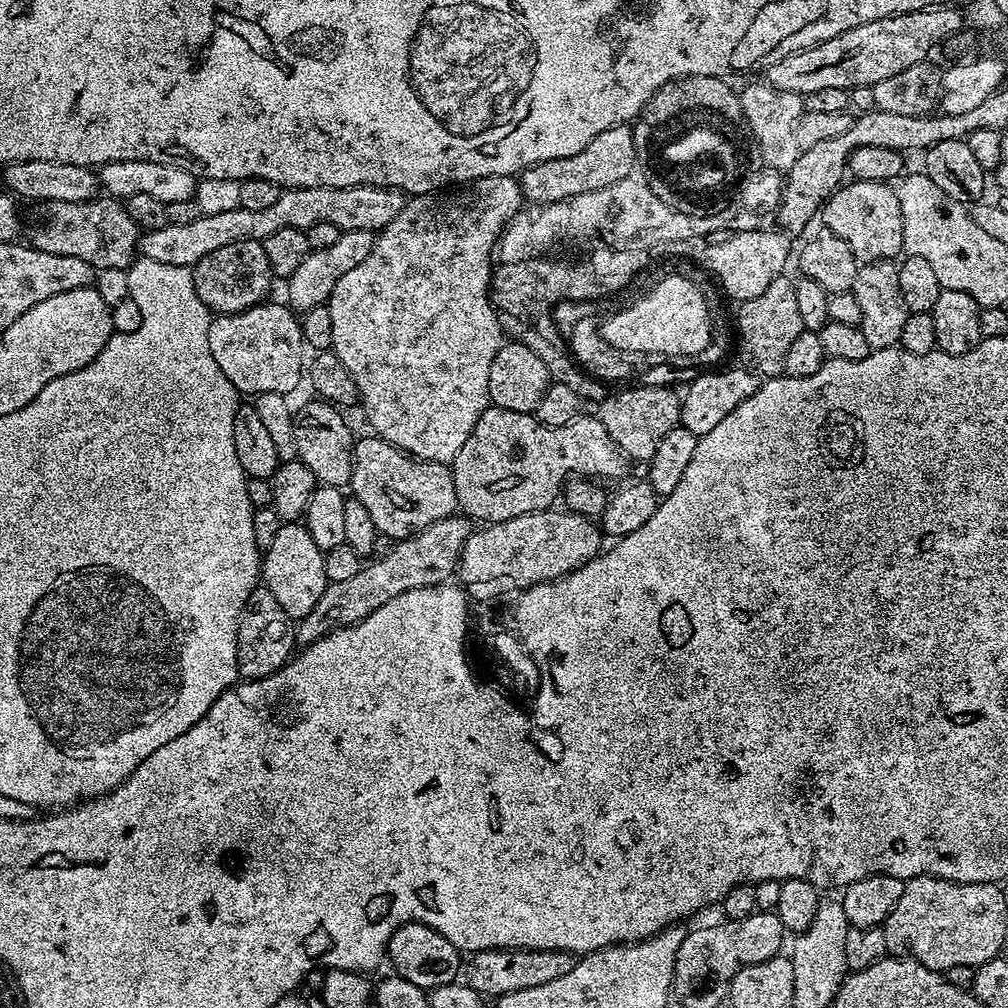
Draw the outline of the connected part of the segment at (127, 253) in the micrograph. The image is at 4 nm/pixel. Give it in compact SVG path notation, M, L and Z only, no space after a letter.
M97 198L86 202L54 202L47 201L43 205L44 224L40 224L32 232L31 247L46 254L69 255L70 250L76 254L87 254L89 257L101 256L104 262L131 261L137 255L142 229L130 218L127 207L115 198Z

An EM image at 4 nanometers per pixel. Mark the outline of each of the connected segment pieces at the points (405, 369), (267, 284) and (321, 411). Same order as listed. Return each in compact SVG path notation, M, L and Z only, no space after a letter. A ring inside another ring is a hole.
M487 176L465 183L463 186L453 187L451 190L437 190L423 196L412 196L405 203L402 214L398 214L398 218L394 218L386 227L380 229L372 241L372 249L370 254L366 254L365 261L358 262L358 266L354 266L354 270L350 270L350 274L342 274L342 278L338 278L338 286L334 286L334 290L327 298L328 324L332 327L330 348L342 362L342 366L346 366L346 370L350 370L350 378L354 378L354 382L358 386L359 403L362 408L364 404L364 412L368 415L368 424L372 427L369 429L381 440L394 445L401 452L407 452L415 459L451 465L458 450L462 450L466 438L470 438L470 430L474 430L478 418L482 418L482 414L490 407L488 398L490 370L487 366L443 368L443 358L436 355L443 348L449 348L452 352L464 352L467 348L496 350L505 343L506 333L500 327L500 317L490 295L494 253L496 242L504 233L504 228L516 217L517 212L525 207L525 204L526 201L524 195L520 193L520 184L516 176Z
M259 240L230 242L230 246L222 246L214 250L214 254L203 256L191 269L191 274L198 298L202 298L208 311L213 314L245 312L247 308L265 303L274 283L270 262L266 262L266 250Z
M312 398L309 404L295 409L294 442L296 455L306 466L310 466L317 485L325 484L341 490L352 483L352 450L354 435L352 428L344 421L345 413L327 400Z

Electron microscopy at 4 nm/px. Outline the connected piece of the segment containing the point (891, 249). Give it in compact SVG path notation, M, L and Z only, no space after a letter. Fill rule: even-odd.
M852 180L845 183L824 203L822 220L823 216L823 227L842 238L842 242L846 242L850 250L854 250L854 258L860 264L872 264L875 260L892 260L904 252L902 206L898 202L896 188L891 183L869 180Z

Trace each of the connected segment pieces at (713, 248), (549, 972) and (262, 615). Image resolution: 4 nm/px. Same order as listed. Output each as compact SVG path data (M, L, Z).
M763 227L745 232L734 232L726 242L717 244L705 243L699 249L698 257L716 275L718 283L724 287L724 292L733 302L758 298L774 278L778 278L785 271L788 264L788 251L792 244L783 231L764 232Z
M491 948L473 952L467 957L462 968L462 980L480 996L499 998L506 994L514 994L516 990L530 990L533 986L543 986L545 982L554 982L554 978L562 978L562 974L567 974L576 965L576 962L577 957L571 952Z
M258 586L250 594L236 631L236 670L244 680L261 680L288 663L297 647L296 628L291 616L278 606L270 590Z

